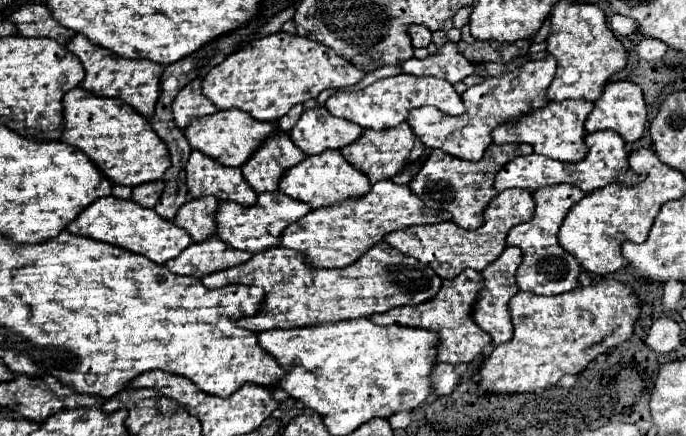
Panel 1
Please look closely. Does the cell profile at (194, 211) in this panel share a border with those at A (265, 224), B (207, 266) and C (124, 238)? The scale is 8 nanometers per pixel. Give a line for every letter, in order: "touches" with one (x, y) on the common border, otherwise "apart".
A: touches (215, 217)
B: touches (204, 239)
C: touches (183, 229)

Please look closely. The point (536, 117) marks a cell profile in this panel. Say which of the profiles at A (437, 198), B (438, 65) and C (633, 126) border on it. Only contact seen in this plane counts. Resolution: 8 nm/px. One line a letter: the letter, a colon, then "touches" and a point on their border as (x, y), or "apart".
A: touches (516, 143)
B: apart
C: touches (587, 117)

